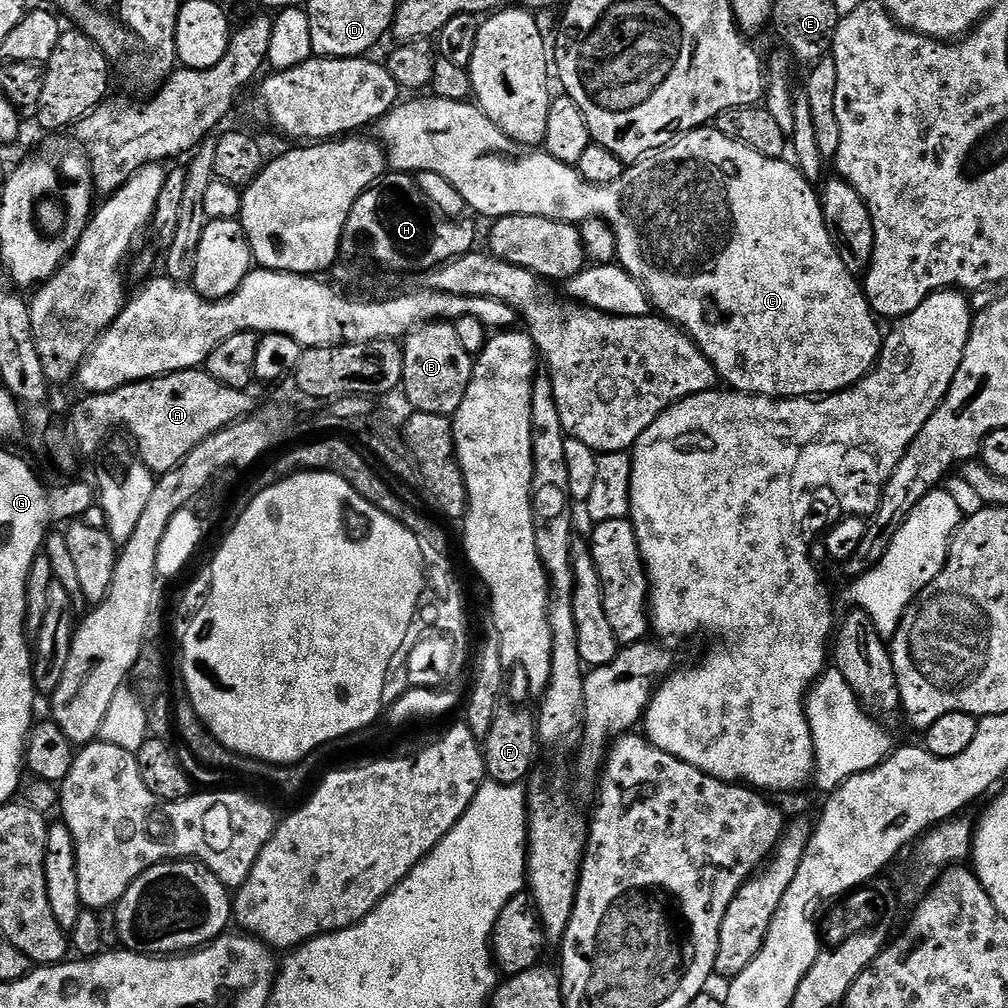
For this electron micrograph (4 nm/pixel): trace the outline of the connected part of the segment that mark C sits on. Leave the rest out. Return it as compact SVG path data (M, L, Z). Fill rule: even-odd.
M448 102L443 105L445 108L436 108L433 110L429 116L416 116L413 120L408 120L396 133L392 136L392 141L386 144L386 152L390 157L390 164L393 169L397 168L400 172L418 172L417 174L428 175L438 175L439 178L444 178L446 182L450 182L450 186L454 188L465 199L467 207L471 209L472 212L481 212L484 216L493 216L493 221L499 222L502 220L507 220L513 217L528 217L531 220L556 220L559 224L571 224L573 226L580 226L584 221L593 218L603 217L605 221L610 225L613 232L616 234L616 240L619 244L619 257L618 264L619 267L623 268L625 272L628 272L637 282L642 285L645 292L648 293L651 301L652 307L663 319L673 323L677 328L684 329L687 335L692 337L694 343L704 351L708 361L713 364L716 368L717 377L721 381L724 380L729 389L733 392L739 392L741 394L747 394L750 396L770 396L773 398L779 398L781 400L795 400L797 398L823 398L825 396L834 396L841 392L847 392L848 389L856 387L861 380L864 379L870 372L875 369L878 361L882 356L882 332L880 336L880 328L876 323L878 323L878 317L875 312L872 311L871 306L868 305L868 298L864 294L864 290L861 281L855 276L850 269L846 266L846 262L842 262L840 257L840 251L836 248L836 241L834 239L834 233L828 228L828 223L824 220L824 207L820 205L820 198L817 189L809 182L806 177L800 173L799 167L795 163L789 162L788 160L767 160L762 154L758 154L754 150L750 150L741 144L739 139L733 138L731 135L728 136L712 136L704 145L700 148L700 153L697 154L693 160L684 160L681 164L676 164L673 168L664 168L661 172L656 172L653 174L649 180L644 180L632 193L628 196L628 201L624 204L624 212L619 208L618 205L612 204L604 212L604 207L607 206L608 200L601 189L595 188L594 185L589 184L587 180L584 179L583 175L579 171L570 168L558 162L553 158L553 156L547 154L530 154L528 150L525 150L521 145L517 144L515 140L510 139L505 132L502 131L498 126L494 126L494 122L490 122L490 118L484 115L480 111L479 107L471 106L462 102Z

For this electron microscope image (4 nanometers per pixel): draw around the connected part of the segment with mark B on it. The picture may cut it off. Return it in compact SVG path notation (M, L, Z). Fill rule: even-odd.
M438 322L433 326L424 326L415 334L407 337L408 345L402 348L403 361L403 385L402 392L408 395L411 406L417 412L426 414L438 414L439 416L455 417L464 400L468 396L468 387L472 384L474 375L474 357L462 346L462 341L458 339L456 325L452 322Z

